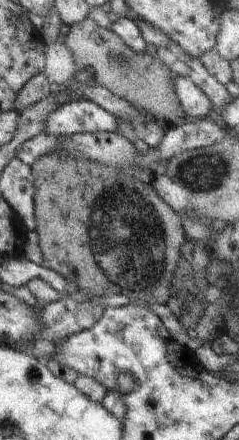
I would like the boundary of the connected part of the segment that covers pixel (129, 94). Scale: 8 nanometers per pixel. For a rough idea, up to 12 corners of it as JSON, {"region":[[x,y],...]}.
{"region":[[86,17],[64,43],[93,83],[149,111],[186,117],[174,73]]}

